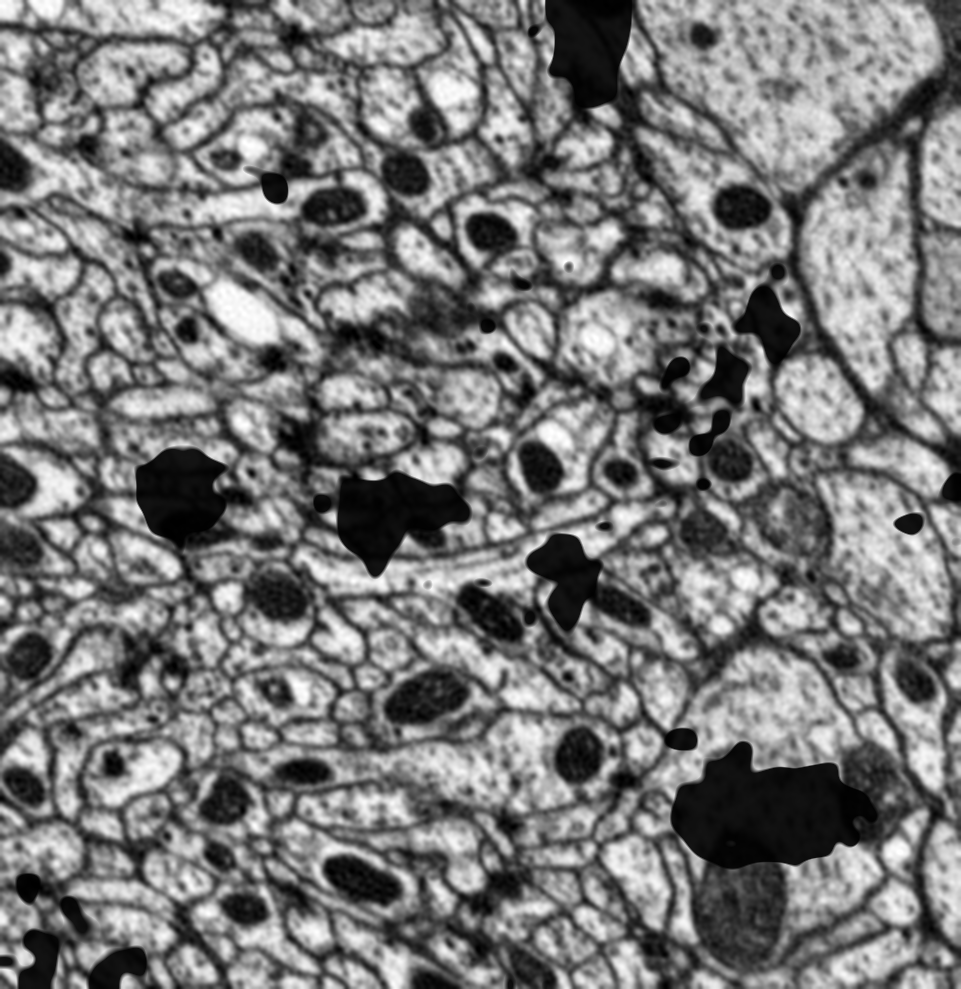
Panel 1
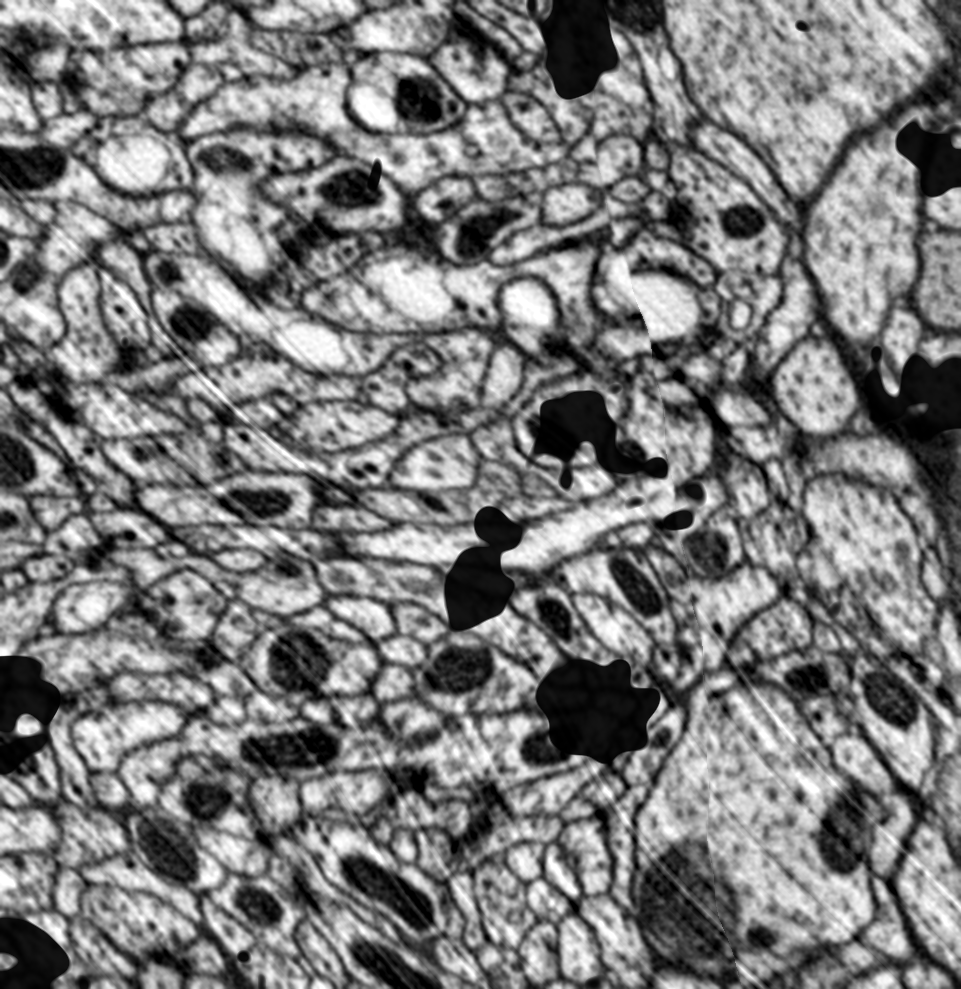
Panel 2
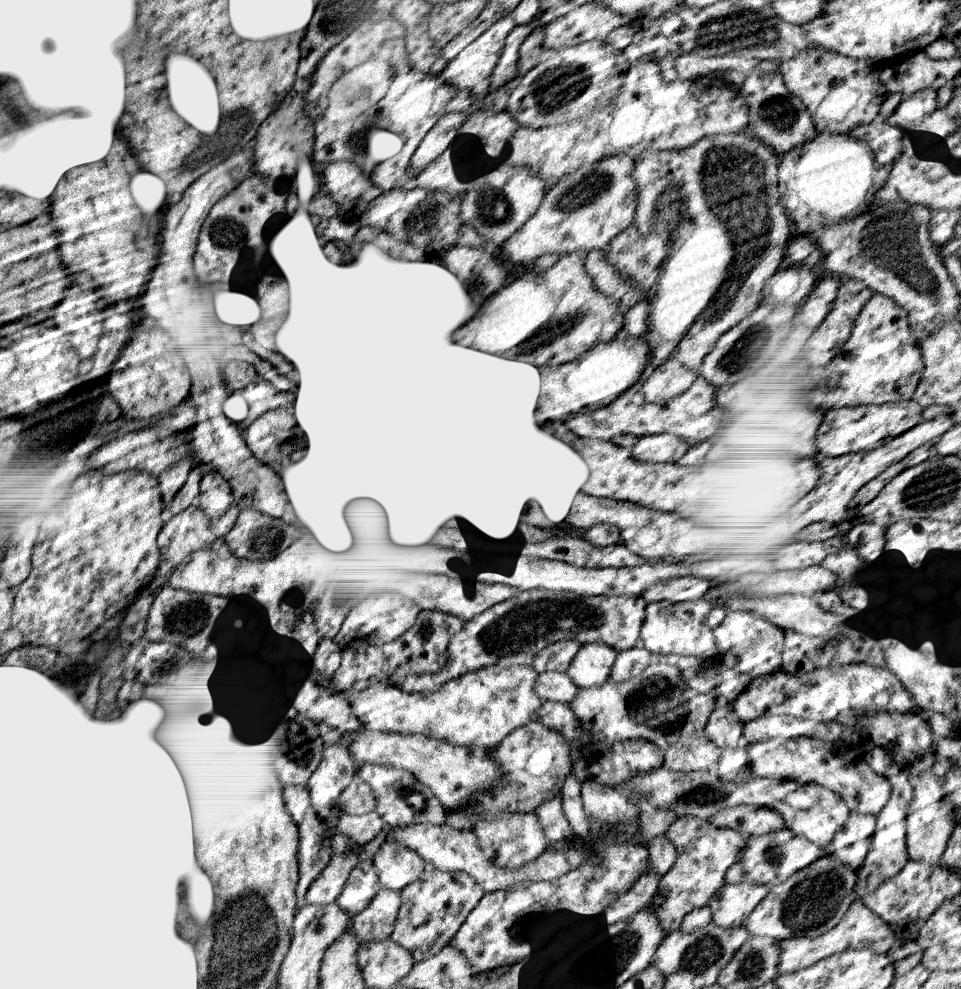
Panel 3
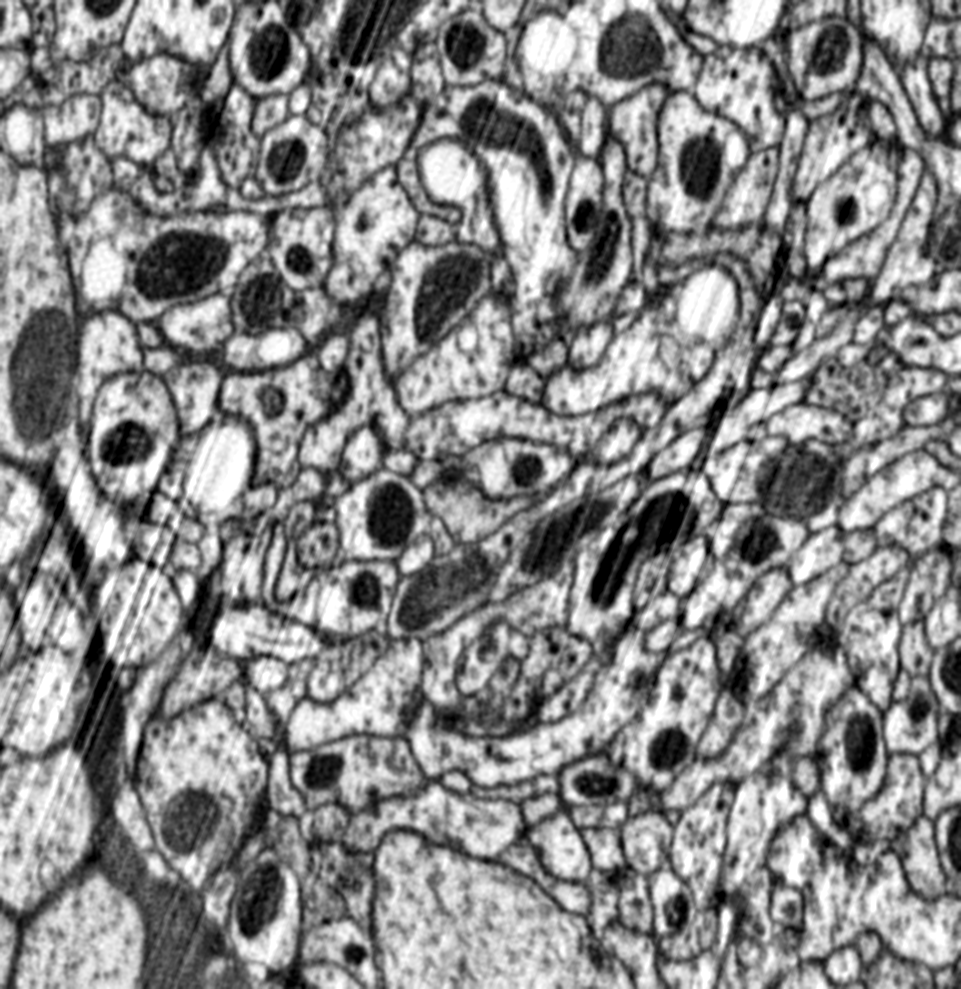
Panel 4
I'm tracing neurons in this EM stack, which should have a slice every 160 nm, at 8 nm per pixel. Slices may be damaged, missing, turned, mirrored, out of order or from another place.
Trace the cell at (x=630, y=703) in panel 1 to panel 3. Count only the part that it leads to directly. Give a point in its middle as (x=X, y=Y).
(x=327, y=705)

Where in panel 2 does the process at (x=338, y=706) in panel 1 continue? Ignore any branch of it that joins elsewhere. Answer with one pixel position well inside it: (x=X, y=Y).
(x=392, y=683)

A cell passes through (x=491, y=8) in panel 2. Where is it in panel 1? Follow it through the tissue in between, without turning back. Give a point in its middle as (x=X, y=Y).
(x=516, y=55)

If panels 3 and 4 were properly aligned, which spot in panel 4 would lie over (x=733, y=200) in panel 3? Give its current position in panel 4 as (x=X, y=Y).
(x=486, y=126)

